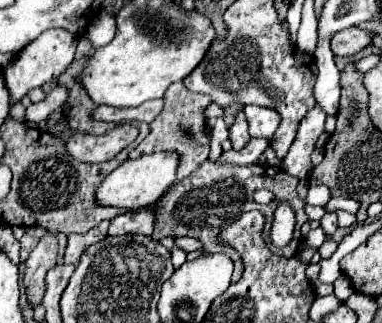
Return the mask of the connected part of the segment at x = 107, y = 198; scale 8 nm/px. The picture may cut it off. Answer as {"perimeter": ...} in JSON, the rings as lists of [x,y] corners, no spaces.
{"perimeter":[[[162,151],[152,155],[140,155],[138,159],[126,159],[98,187],[98,203],[112,207],[126,207],[126,209],[152,205],[174,185],[178,165],[180,165],[180,155],[174,151]]]}

